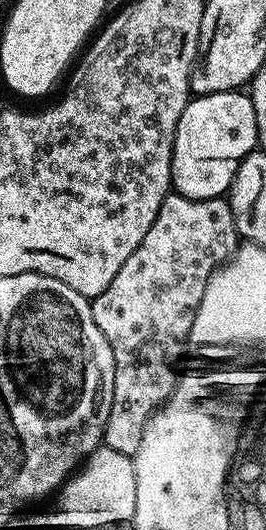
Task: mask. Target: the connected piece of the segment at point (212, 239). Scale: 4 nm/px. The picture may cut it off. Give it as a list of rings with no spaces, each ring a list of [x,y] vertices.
[[[169,194],[153,225],[149,225],[149,233],[145,233],[141,245],[133,249],[133,257],[129,257],[129,261],[121,265],[117,277],[109,281],[109,289],[90,300],[93,321],[97,321],[97,329],[105,333],[105,341],[109,341],[109,349],[113,349],[115,362],[113,405],[109,409],[109,417],[103,430],[102,446],[117,449],[117,453],[135,456],[141,445],[145,425],[175,392],[175,385],[181,378],[181,371],[175,366],[178,365],[179,358],[187,347],[187,338],[195,327],[207,283],[216,270],[234,256],[240,243],[241,236],[235,227],[231,205],[226,198],[190,199],[184,195]]]

